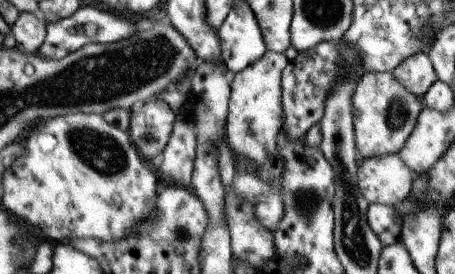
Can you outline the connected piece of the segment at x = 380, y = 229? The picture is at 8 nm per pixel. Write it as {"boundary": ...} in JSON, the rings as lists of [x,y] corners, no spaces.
{"boundary":[[[370,203],[366,207],[365,217],[369,229],[383,246],[391,245],[399,241],[400,221],[395,215],[393,206],[383,203]]]}

